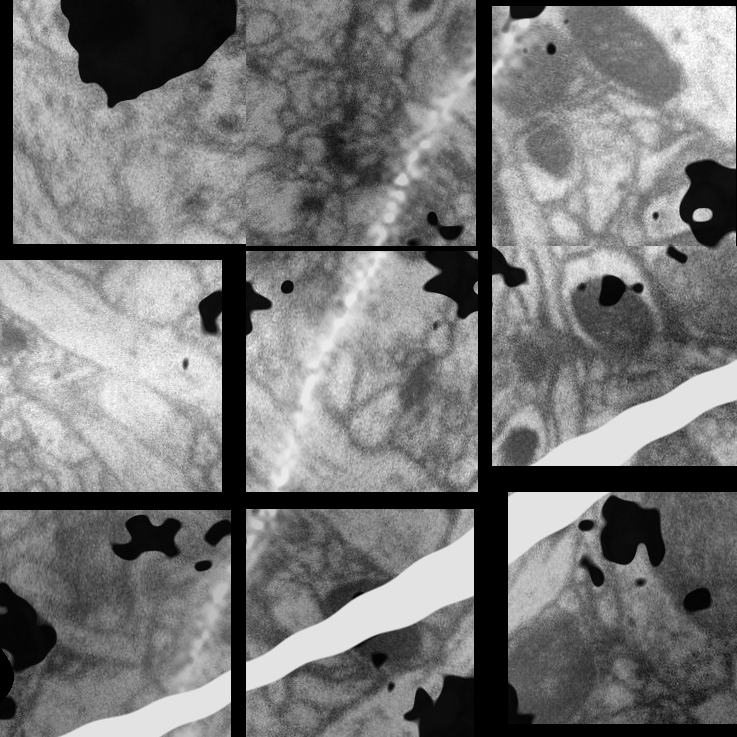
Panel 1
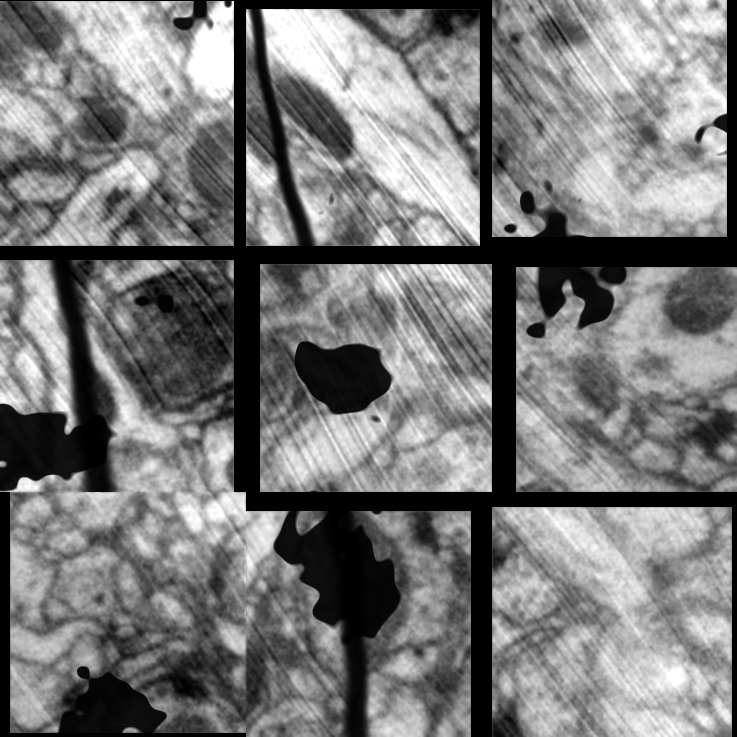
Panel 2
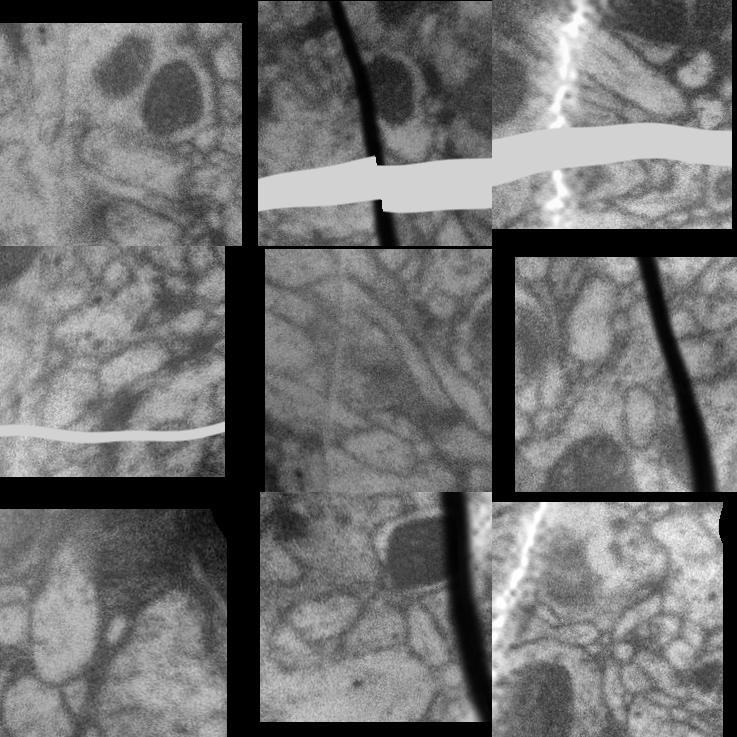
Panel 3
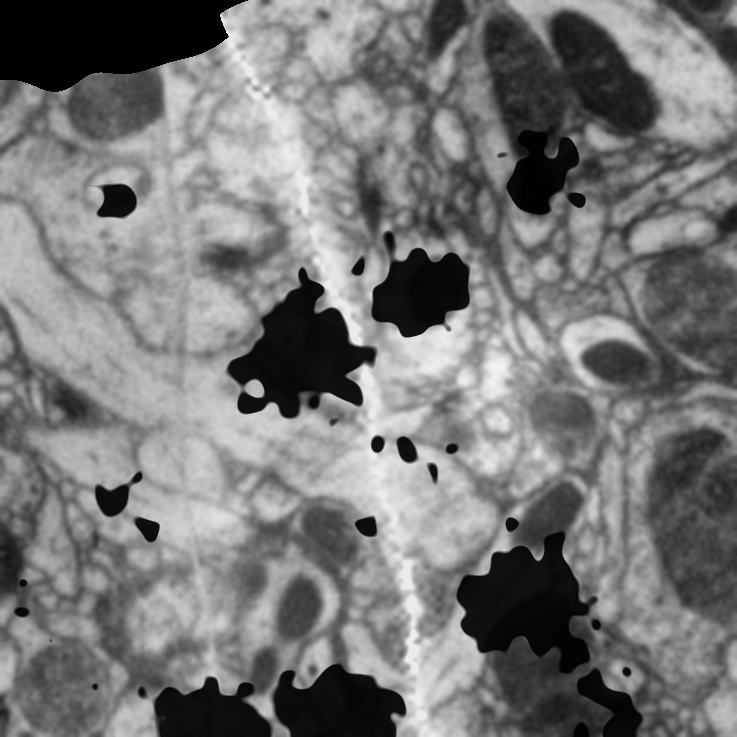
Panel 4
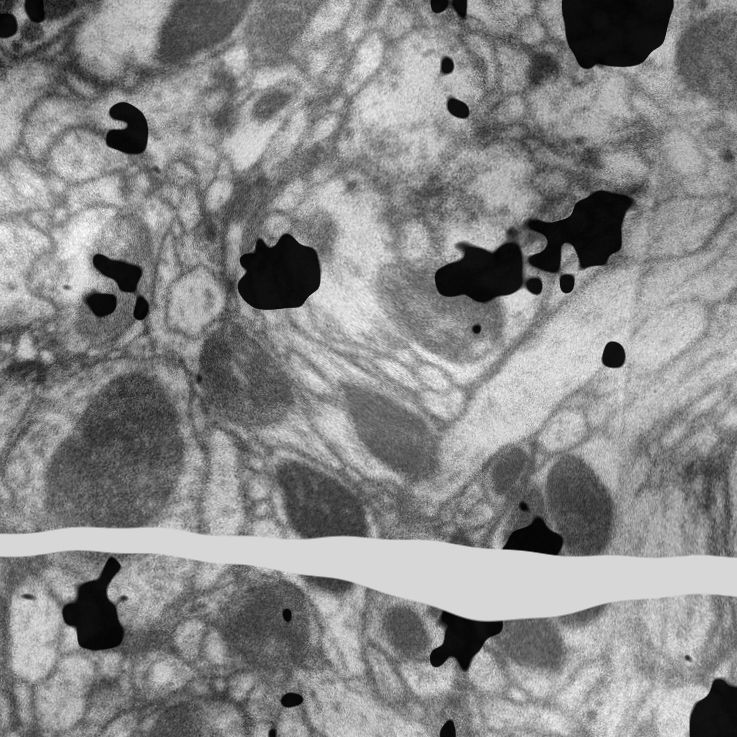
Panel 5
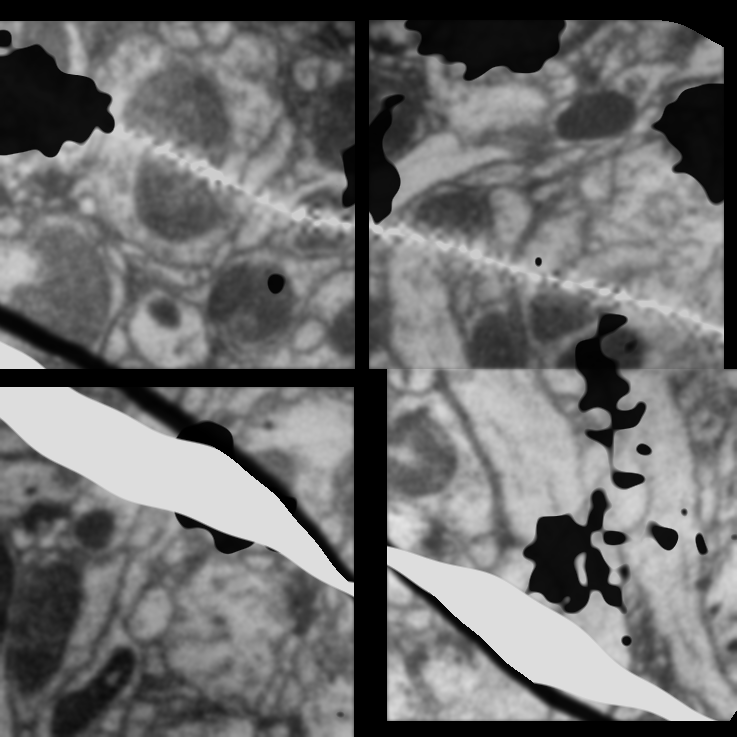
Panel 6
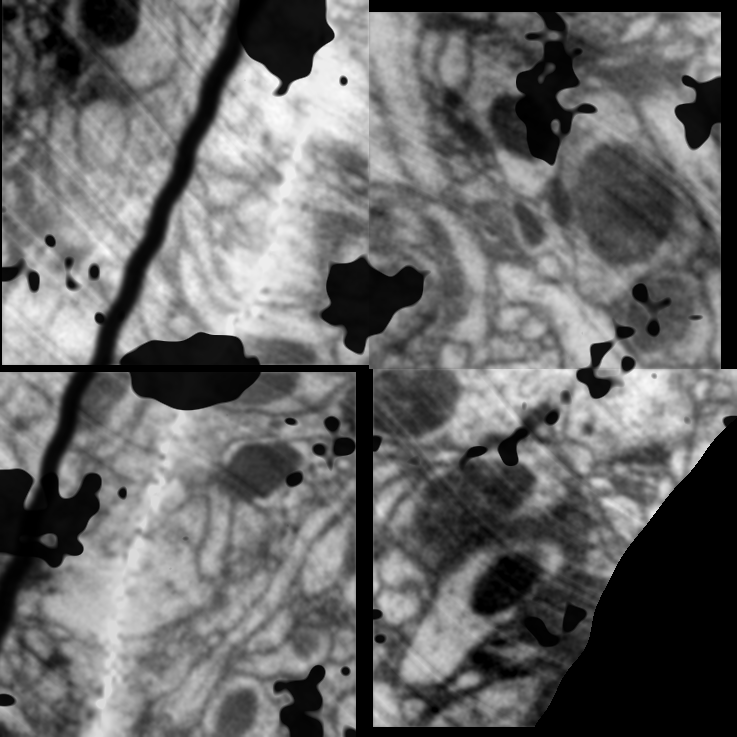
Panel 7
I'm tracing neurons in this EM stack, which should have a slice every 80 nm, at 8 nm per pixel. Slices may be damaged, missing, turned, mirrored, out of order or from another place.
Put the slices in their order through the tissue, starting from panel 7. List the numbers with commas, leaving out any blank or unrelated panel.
7, 3, 5, 6, 4, 1, 2

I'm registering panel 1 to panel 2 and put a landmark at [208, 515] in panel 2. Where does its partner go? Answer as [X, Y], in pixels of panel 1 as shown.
[397, 22]

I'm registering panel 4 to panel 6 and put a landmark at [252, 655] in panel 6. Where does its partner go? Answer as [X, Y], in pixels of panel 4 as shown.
[364, 136]

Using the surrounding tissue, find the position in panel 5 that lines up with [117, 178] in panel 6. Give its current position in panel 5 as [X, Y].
[70, 405]

